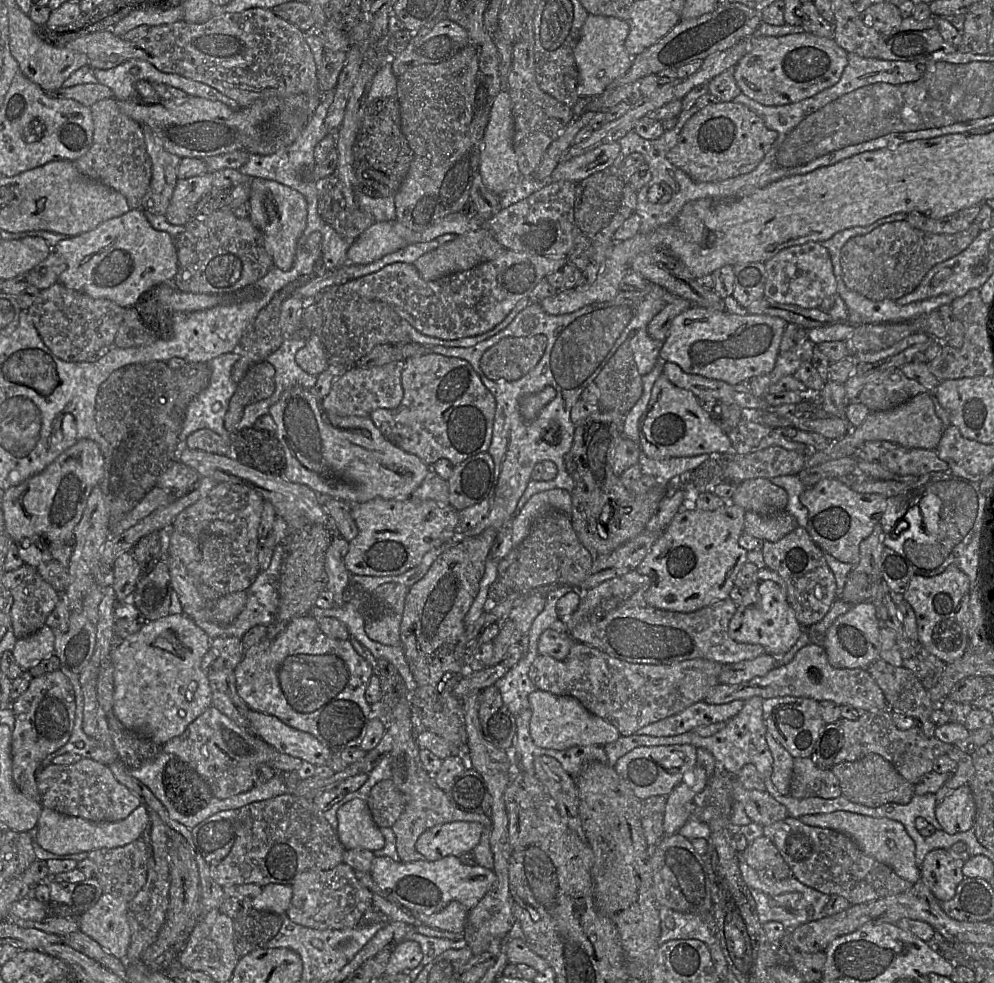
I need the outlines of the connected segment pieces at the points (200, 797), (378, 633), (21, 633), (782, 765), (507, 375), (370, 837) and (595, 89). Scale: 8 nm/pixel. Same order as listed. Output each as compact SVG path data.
M173 756L163 774L163 791L183 816L193 816L213 798L209 785L187 763Z
M385 583L368 594L372 609L365 613L365 633L373 641L388 646L401 646L400 624L409 587Z
M37 570L10 589L10 592L13 597L12 629L17 639L27 637L42 628L62 595Z
M767 732L765 736L772 755L771 782L781 795L789 795L793 774L794 758Z
M543 334L500 340L483 353L480 368L490 380L518 380L539 363L547 342Z
M353 799L342 805L337 813L336 833L345 849L380 850L385 839L372 819L365 801Z
M587 16L573 51L578 70L578 97L601 95L610 83L630 69L633 57L625 49L629 30L629 23L625 20L611 16Z

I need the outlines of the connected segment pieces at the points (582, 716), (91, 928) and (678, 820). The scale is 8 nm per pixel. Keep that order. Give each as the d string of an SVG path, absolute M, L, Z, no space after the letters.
M539 690L528 696L532 712L530 734L533 742L542 748L563 750L573 746L601 745L616 741L621 735L618 730L604 719L587 711L572 696L555 695Z
M103 893L98 902L78 918L79 930L104 950L124 960L131 941L128 902Z
M699 765L685 773L682 782L666 797L663 829L665 835L674 835L695 813L694 801L707 783L705 769Z

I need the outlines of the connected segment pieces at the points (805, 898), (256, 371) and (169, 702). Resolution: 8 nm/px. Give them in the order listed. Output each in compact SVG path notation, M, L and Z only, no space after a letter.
M741 857L739 869L756 903L758 919L761 924L778 921L783 924L787 931L791 931L802 924L825 917L824 907L829 901L830 895L801 883L794 876L782 880L771 880L750 867Z
M267 361L254 364L238 384L229 409L246 406L269 398L275 391L275 369Z
M184 613L147 621L138 632L117 641L109 657L114 668L113 713L121 724L159 746L181 735L212 705L207 671L201 668L210 642Z

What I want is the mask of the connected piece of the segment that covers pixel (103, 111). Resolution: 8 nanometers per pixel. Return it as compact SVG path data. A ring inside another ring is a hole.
M114 97L96 102L90 110L94 124L93 142L87 153L73 161L76 168L82 174L123 194L131 209L142 208L142 200L152 179L152 160L147 150L143 126L121 112Z

